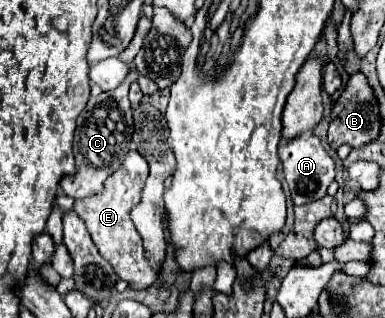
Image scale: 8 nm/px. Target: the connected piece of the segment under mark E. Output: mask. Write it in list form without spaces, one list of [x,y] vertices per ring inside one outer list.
[[[130,151],[126,155],[122,167],[106,179],[102,193],[98,193],[96,197],[74,201],[74,211],[86,223],[100,255],[110,261],[110,265],[114,267],[114,271],[120,279],[128,281],[130,287],[138,289],[138,291],[148,289],[158,279],[158,273],[152,267],[148,267],[148,261],[146,261],[144,249],[142,249],[142,239],[130,219],[130,211],[140,203],[146,179],[148,179],[146,159],[138,151]]]

